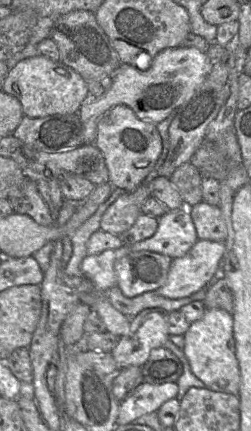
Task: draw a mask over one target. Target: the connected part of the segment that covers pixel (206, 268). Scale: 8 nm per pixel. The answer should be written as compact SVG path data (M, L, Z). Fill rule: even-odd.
M198 239L183 257L172 260L167 280L156 292L169 299L197 293L214 276L224 253L224 242Z

